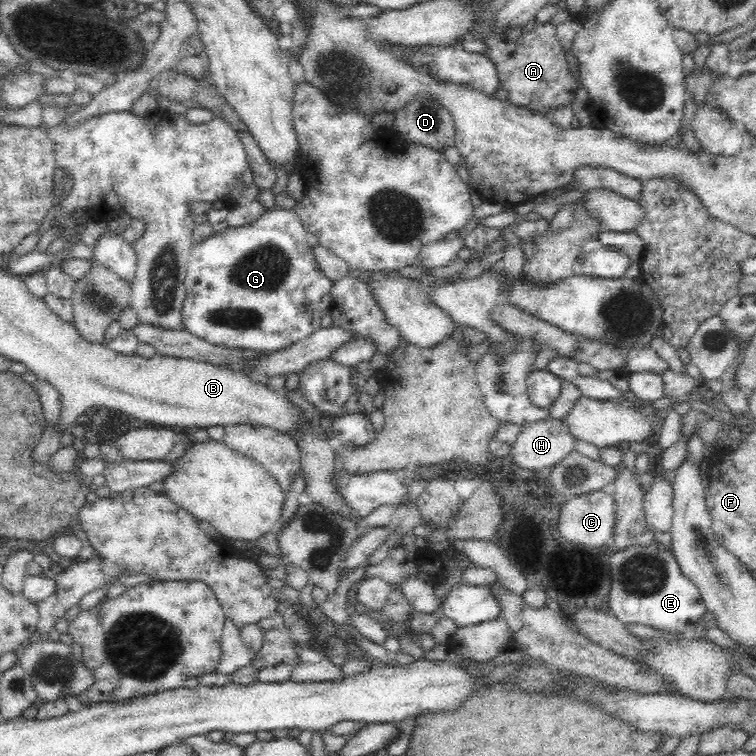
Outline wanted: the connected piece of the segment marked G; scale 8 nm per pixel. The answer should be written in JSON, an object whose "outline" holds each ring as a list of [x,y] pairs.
{"outline":[[[276,207],[264,212],[256,220],[244,226],[226,227],[224,232],[212,233],[206,240],[193,243],[190,260],[186,266],[187,278],[185,279],[186,296],[183,303],[183,310],[180,318],[182,319],[182,328],[190,334],[206,340],[210,344],[216,344],[221,347],[244,349],[249,351],[258,351],[263,353],[282,350],[291,347],[292,344],[310,336],[321,327],[321,320],[328,313],[330,299],[331,280],[324,276],[324,273],[318,268],[312,248],[306,242],[307,230],[304,228],[300,217],[293,209]]]}

